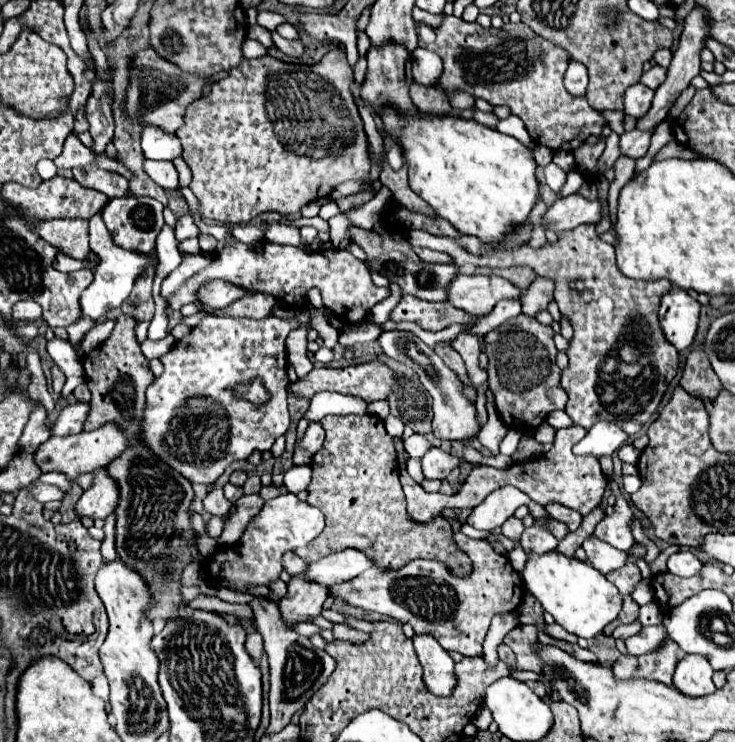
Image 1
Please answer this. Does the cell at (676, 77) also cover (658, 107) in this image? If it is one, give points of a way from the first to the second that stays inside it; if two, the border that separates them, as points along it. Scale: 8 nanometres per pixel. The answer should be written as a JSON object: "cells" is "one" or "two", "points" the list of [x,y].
{"cells":"one","points":[[663,92]]}

